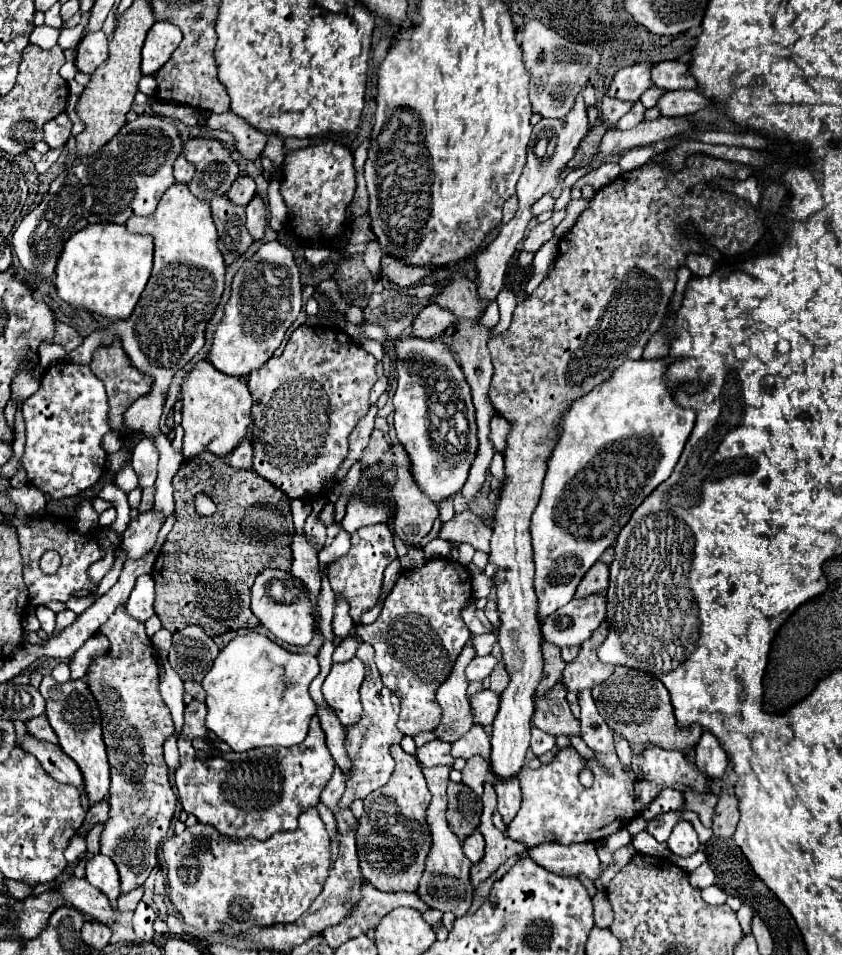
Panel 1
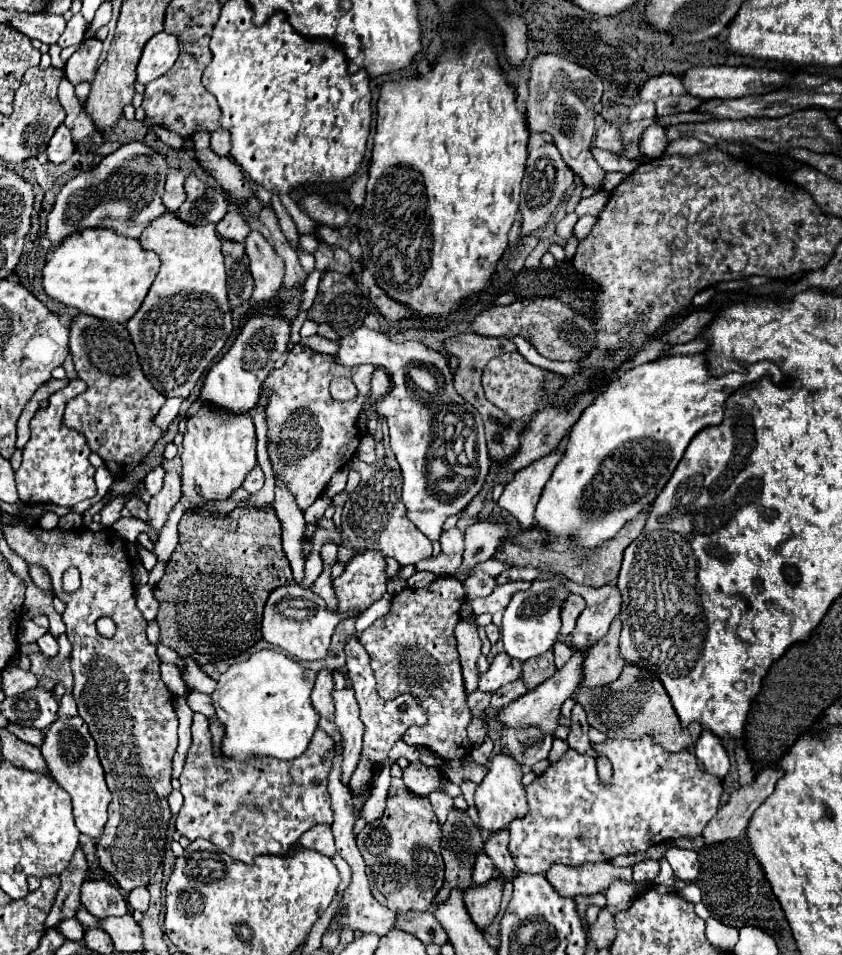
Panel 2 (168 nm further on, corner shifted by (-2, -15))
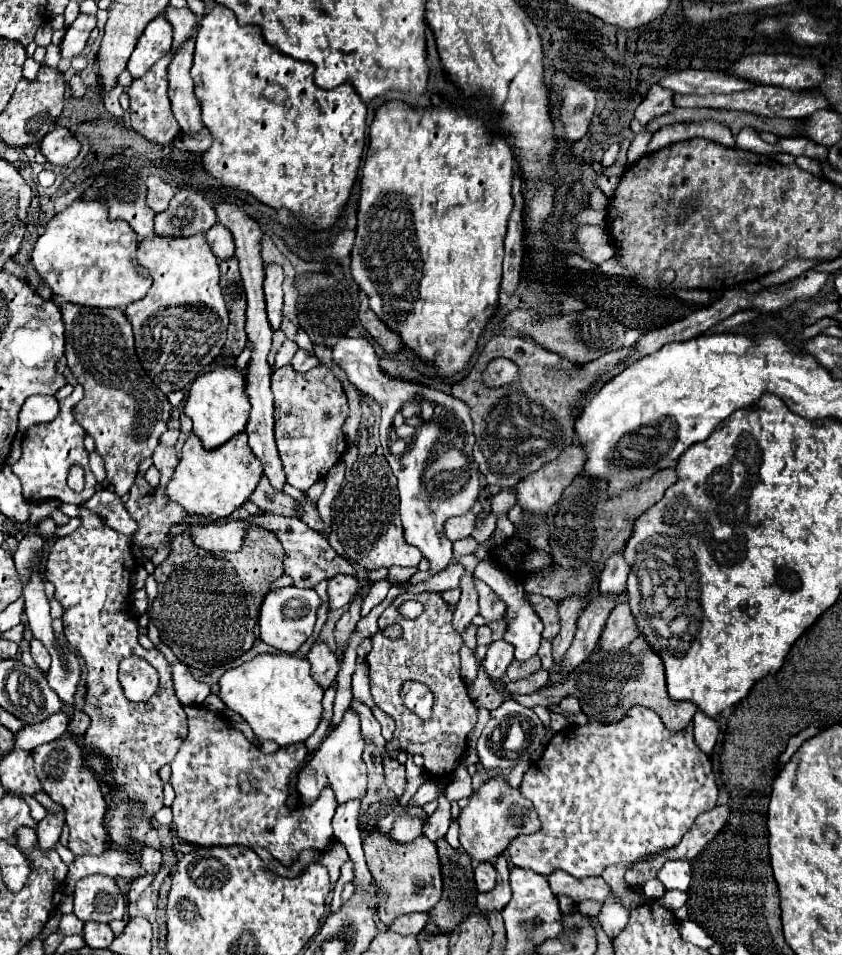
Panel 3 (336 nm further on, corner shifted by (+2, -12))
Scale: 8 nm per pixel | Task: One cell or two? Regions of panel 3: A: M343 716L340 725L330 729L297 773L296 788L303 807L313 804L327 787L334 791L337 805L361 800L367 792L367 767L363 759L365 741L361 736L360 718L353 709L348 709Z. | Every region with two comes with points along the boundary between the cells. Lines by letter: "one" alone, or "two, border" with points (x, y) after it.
A: one

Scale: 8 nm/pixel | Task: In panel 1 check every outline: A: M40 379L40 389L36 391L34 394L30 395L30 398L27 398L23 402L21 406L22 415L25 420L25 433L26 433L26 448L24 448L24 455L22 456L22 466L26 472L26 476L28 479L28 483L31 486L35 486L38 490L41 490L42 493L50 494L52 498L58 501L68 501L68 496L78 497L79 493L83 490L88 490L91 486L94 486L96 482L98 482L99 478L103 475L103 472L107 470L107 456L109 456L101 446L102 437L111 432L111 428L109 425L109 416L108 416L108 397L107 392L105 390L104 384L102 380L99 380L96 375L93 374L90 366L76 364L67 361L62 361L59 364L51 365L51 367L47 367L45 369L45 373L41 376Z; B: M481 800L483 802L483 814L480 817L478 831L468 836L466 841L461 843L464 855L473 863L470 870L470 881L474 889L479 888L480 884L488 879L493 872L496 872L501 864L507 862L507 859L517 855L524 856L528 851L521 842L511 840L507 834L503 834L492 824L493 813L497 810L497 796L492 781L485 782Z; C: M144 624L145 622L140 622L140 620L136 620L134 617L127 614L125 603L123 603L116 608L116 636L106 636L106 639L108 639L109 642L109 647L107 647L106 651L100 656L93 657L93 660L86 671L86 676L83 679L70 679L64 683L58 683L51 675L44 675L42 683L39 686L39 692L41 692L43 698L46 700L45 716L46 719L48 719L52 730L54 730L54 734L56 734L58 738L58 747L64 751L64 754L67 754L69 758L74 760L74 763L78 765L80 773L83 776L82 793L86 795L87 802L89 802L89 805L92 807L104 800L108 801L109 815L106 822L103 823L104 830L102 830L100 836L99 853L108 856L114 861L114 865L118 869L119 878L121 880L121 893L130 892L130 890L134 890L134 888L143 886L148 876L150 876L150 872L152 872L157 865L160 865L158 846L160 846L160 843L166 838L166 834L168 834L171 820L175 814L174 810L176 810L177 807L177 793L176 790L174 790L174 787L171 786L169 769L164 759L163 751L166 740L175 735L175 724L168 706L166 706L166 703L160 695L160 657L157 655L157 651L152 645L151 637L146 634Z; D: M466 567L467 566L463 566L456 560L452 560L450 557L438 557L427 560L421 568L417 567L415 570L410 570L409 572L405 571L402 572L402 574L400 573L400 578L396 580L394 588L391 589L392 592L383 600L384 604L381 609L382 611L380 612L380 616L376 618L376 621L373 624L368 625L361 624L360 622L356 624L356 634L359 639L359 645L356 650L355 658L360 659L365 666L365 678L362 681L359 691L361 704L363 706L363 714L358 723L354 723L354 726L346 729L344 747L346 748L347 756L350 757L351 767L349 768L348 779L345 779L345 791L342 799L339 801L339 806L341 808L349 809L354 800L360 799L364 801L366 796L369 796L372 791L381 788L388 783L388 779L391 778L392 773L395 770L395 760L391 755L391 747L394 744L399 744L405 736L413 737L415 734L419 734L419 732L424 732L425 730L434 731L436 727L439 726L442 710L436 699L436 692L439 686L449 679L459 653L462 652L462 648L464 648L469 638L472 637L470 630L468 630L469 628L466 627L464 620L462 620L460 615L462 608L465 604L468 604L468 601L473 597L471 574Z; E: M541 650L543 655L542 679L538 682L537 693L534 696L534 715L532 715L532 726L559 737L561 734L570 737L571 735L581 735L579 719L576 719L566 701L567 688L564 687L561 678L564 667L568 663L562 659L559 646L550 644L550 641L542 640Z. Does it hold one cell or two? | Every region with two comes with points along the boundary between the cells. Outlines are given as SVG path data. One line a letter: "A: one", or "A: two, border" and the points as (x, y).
A: one
B: two, border (479, 830), (484, 841), (484, 853), (473, 864)
C: two, border (83, 678), (96, 701), (100, 713), (101, 734), (105, 746), (110, 779), (107, 799)
D: two, border (359, 641), (373, 647), (373, 660), (382, 682), (400, 700), (396, 726), (405, 735)
E: two, border (560, 681), (542, 695), (536, 695)

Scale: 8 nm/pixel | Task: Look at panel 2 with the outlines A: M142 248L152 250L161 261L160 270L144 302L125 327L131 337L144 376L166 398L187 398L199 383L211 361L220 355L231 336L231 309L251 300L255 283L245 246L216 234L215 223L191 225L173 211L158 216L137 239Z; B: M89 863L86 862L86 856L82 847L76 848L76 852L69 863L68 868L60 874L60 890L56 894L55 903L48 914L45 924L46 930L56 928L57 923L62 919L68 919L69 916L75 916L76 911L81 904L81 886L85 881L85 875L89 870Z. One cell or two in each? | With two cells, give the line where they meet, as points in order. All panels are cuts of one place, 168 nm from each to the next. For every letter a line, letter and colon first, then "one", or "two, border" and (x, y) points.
A: two, border (219, 236), (220, 252), (223, 257), (226, 277), (226, 293), (228, 304), (231, 308)
B: one

